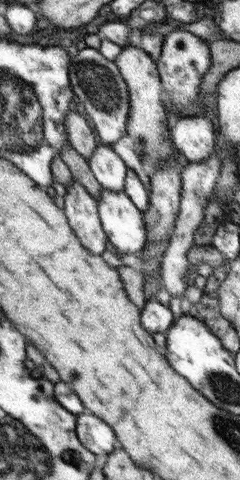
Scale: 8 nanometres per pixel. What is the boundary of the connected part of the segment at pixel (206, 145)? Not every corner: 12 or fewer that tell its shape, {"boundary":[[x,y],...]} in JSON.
{"boundary":[[207,117],[181,118],[171,140],[188,162],[215,150]]}

